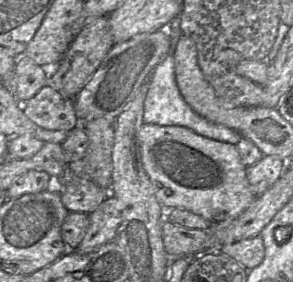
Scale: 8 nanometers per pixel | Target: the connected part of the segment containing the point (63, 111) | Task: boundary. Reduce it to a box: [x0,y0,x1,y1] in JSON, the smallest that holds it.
[22,83,80,132]

